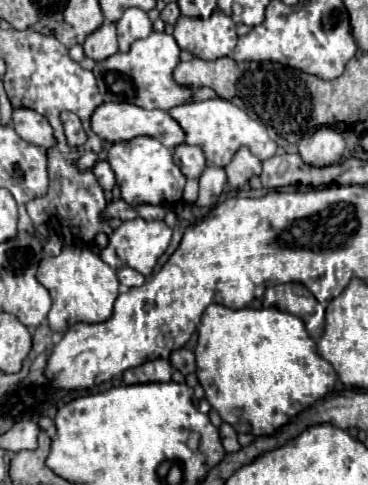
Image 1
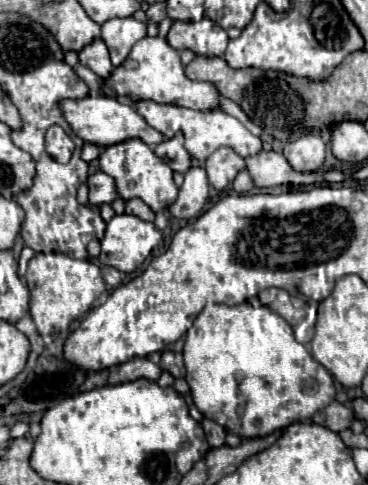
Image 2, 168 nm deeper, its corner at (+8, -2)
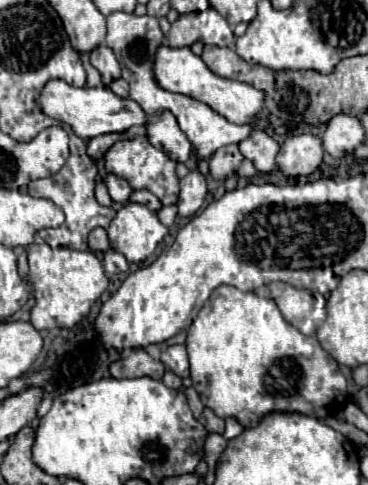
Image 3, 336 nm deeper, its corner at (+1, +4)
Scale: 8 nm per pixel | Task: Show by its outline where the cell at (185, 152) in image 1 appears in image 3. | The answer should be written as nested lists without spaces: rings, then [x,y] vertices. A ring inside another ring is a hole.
[[[169,112],[155,116],[155,122],[151,122],[151,126],[145,126],[145,130],[147,130],[147,140],[153,146],[165,150],[169,158],[185,162],[191,156],[191,144],[177,126],[177,120],[173,116],[169,118]]]

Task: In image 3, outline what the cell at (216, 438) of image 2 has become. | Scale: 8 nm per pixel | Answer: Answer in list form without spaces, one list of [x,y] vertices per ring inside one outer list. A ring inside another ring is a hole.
[[[205,408],[205,410],[203,410],[203,414],[201,414],[201,422],[203,422],[203,426],[205,426],[209,432],[223,434],[225,422],[223,422],[219,416],[215,416],[215,414],[213,414],[209,408]]]

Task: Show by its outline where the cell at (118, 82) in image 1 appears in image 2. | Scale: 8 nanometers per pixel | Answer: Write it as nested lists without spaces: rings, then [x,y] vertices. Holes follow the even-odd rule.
[[[146,36],[136,42],[124,64],[116,66],[108,78],[102,78],[102,94],[110,98],[128,98],[130,102],[152,100],[158,104],[172,104],[192,110],[212,110],[218,106],[218,92],[210,82],[194,82],[184,74],[184,66],[180,64],[180,54],[160,36]]]

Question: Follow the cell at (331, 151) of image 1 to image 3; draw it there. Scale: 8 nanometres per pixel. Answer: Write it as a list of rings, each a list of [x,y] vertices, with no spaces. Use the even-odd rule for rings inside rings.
[[[311,134],[289,136],[279,150],[277,166],[285,176],[309,176],[323,162],[323,144]]]

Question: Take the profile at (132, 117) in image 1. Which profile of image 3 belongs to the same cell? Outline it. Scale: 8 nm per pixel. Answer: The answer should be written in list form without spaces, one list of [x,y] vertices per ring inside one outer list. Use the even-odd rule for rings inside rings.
[[[51,80],[47,86],[43,86],[39,92],[39,108],[49,118],[69,124],[73,132],[83,140],[91,140],[109,132],[125,132],[131,126],[143,126],[147,122],[147,114],[131,98],[123,100],[109,88],[75,88],[63,80]]]

